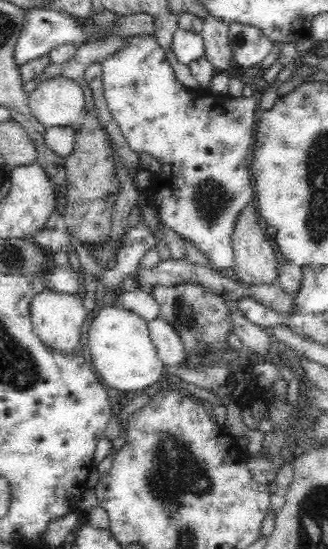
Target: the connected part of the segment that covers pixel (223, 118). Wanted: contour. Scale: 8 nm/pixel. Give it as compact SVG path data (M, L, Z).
M154 35L127 38L123 49L103 61L103 97L129 148L137 155L152 155L159 163L159 172L150 173L150 185L144 190L144 201L156 211L158 223L193 243L214 269L229 269L234 263L232 235L237 217L253 199L250 161L257 128L255 113L262 108L260 100L257 96L213 95L185 88L175 78L163 50Z

